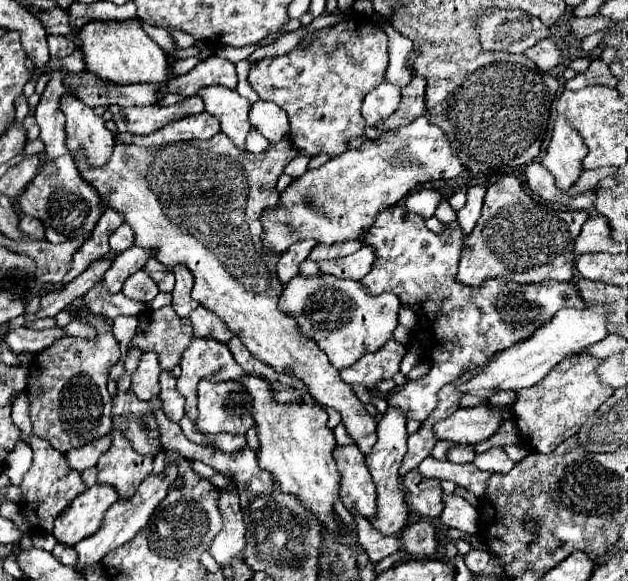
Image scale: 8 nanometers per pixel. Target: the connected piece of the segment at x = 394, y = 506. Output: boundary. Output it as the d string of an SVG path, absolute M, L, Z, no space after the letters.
M388 409L378 423L378 441L372 447L372 453L366 457L366 467L372 473L374 485L376 485L376 515L370 517L370 523L374 529L378 529L382 535L394 535L408 523L408 505L404 501L404 489L400 481L400 463L406 453L406 415L400 409Z

